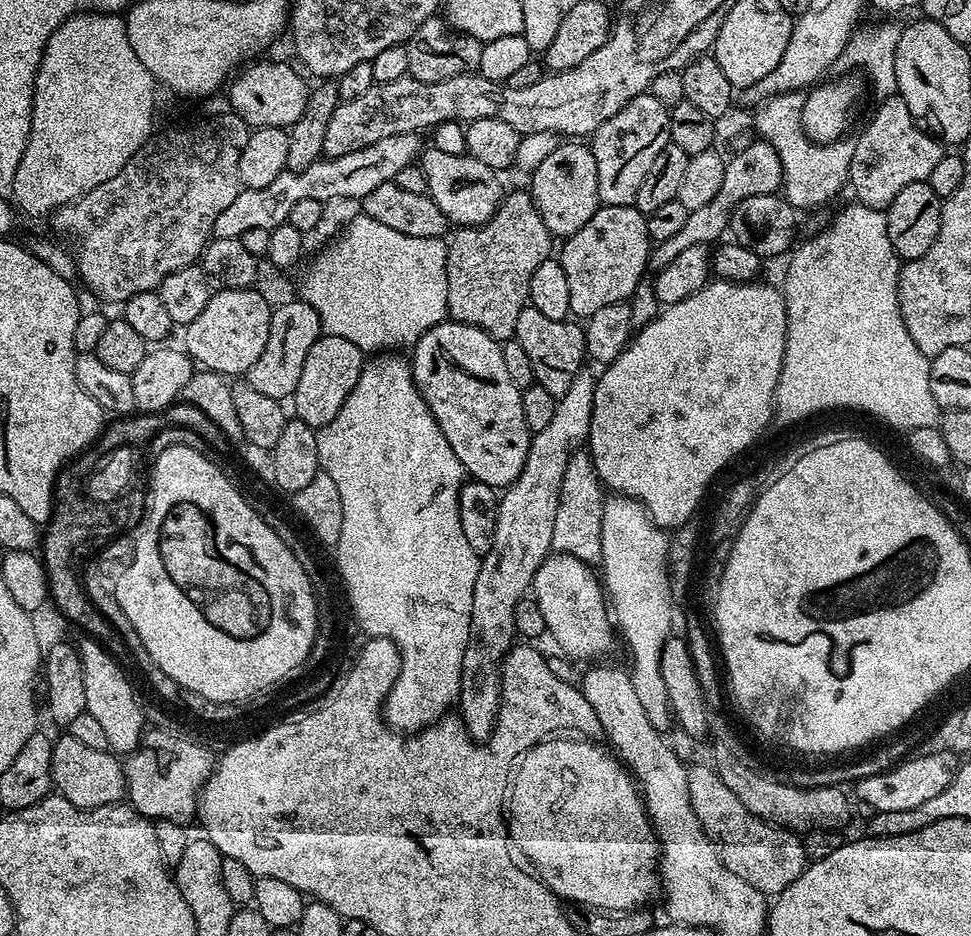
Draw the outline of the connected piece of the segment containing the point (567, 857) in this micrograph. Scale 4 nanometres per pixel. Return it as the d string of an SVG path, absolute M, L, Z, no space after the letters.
M549 738L536 744L529 752L524 753L520 757L518 767L510 780L510 799L506 804L508 835L515 851L519 855L521 852L532 863L530 865L531 871L539 876L541 882L555 896L559 896L561 901L569 902L568 900L573 900L576 906L583 906L585 909L600 909L603 912L635 912L648 906L646 904L655 898L656 892L658 896L658 893L661 891L662 885L658 871L660 845L656 839L652 821L649 819L648 809L644 807L644 797L637 781L634 779L631 771L607 747L604 748L599 748L596 742L589 742L584 738Z

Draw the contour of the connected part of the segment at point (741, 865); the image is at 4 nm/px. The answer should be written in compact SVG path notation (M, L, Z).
M702 764L688 768L687 786L694 814L716 848L719 860L742 882L750 882L765 898L775 898L797 880L805 870L804 841L797 833L767 824L750 814L730 788L722 782L719 771Z

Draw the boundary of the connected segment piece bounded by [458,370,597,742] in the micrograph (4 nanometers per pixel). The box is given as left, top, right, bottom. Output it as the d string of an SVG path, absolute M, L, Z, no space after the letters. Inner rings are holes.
M581 370L570 382L570 390L562 394L554 406L554 419L543 430L534 433L530 450L526 454L526 466L518 474L509 488L503 489L499 497L498 526L494 526L494 546L480 561L478 582L474 582L474 606L470 614L470 634L468 645L462 654L462 674L460 675L460 695L458 697L459 719L464 721L468 735L477 742L491 738L496 728L496 719L500 713L500 669L504 667L504 658L517 643L518 633L514 626L514 606L529 595L532 579L538 566L553 551L552 539L554 520L557 517L562 478L565 477L567 463L573 452L587 441L590 430L590 418L594 414L594 390L597 377L588 370Z

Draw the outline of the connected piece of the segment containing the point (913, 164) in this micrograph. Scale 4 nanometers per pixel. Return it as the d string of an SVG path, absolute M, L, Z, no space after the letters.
M898 94L879 101L872 112L872 121L860 132L860 137L855 137L853 146L853 157L850 158L848 184L854 195L855 203L865 204L867 208L879 208L887 210L890 202L894 202L905 186L910 182L922 182L927 180L930 170L942 162L946 154L946 148L935 136L929 134L910 114L910 106Z

